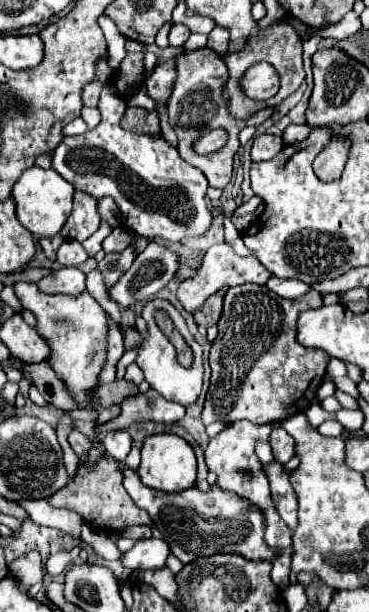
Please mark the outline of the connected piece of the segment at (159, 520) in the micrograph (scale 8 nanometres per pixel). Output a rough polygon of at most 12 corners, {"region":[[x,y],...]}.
{"region":[[218,486],[124,488],[182,564],[240,554],[288,586],[292,544],[270,550],[258,506]]}

